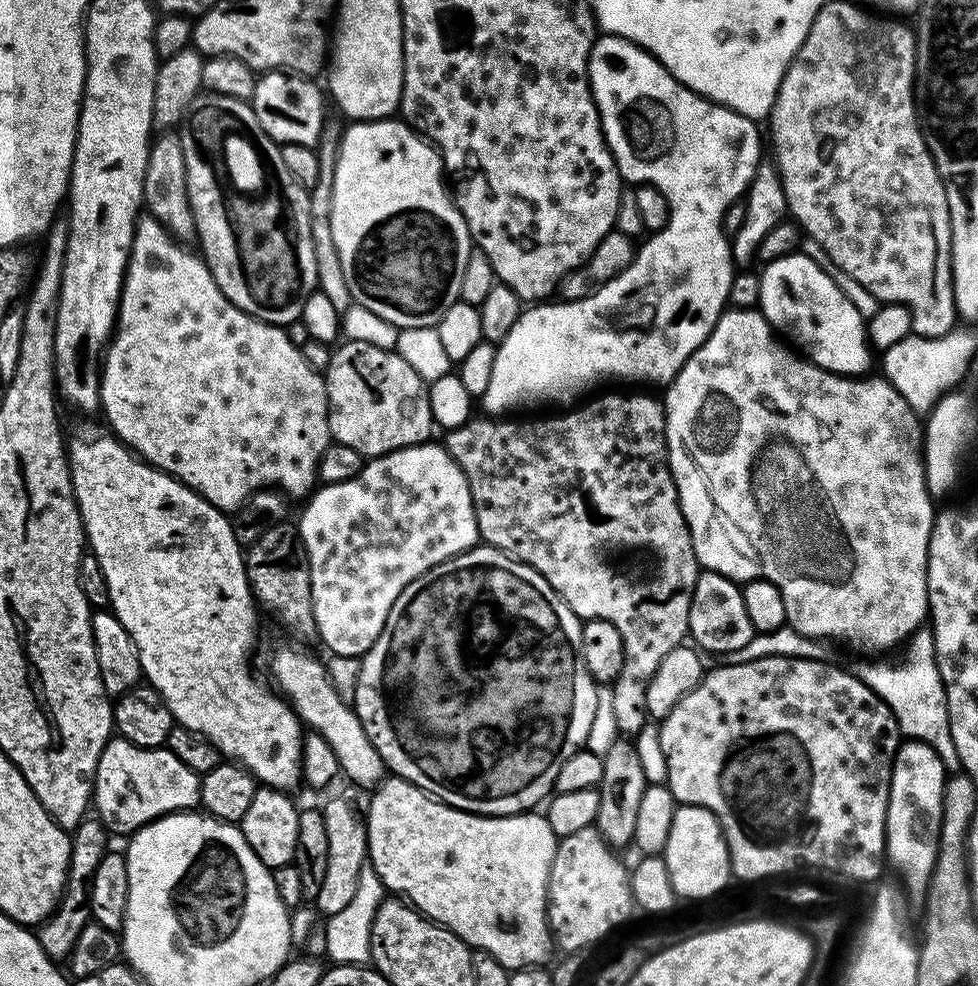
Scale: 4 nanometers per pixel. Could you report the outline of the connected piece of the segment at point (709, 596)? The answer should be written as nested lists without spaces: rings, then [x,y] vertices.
[[[701,571],[690,602],[688,636],[697,649],[717,654],[741,649],[750,642],[754,629],[742,602],[741,585],[717,572]]]

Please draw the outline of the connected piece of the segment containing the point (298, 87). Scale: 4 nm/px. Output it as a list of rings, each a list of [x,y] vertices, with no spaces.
[[[284,70],[263,73],[256,81],[250,103],[262,130],[277,144],[297,144],[316,148],[324,132],[325,93],[311,79]]]

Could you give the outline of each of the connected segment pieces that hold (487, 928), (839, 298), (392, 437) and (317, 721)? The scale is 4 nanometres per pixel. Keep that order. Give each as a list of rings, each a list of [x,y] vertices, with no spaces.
[[[389,775],[371,793],[371,796],[372,801],[368,804],[368,812],[366,808],[368,860],[372,862],[378,878],[381,879],[389,893],[403,898],[417,912],[424,913],[429,920],[435,920],[436,923],[444,925],[455,936],[462,938],[469,948],[488,952],[494,958],[498,958],[498,962],[502,962],[502,966],[506,966],[509,970],[531,968],[545,963],[543,960],[551,952],[554,952],[552,929],[548,926],[548,879],[550,878],[550,866],[554,862],[554,854],[558,843],[558,837],[554,834],[554,830],[550,830],[547,815],[535,816],[537,813],[529,810],[518,816],[477,816],[475,812],[463,812],[457,808],[452,808],[450,805],[442,803],[441,800],[429,796],[418,786],[414,786],[394,775]]]
[[[796,250],[763,265],[764,272],[759,273],[762,282],[759,311],[781,337],[789,336],[791,343],[812,363],[840,376],[863,377],[874,355],[865,317],[860,317],[855,302],[801,252]]]
[[[350,339],[343,341],[344,345],[333,351],[326,371],[323,373],[326,394],[328,395],[328,435],[333,441],[342,446],[348,446],[356,450],[363,458],[375,458],[387,456],[389,452],[397,452],[399,448],[413,448],[416,444],[427,444],[433,439],[434,425],[430,414],[430,398],[428,397],[428,384],[419,376],[418,371],[406,362],[406,358],[399,355],[396,350],[383,348],[382,346],[370,346],[370,342],[354,342]]]
[[[280,648],[272,660],[272,672],[280,683],[279,691],[296,709],[296,715],[307,727],[308,724],[312,727],[309,729],[313,733],[330,742],[340,763],[341,773],[345,777],[348,775],[360,788],[375,789],[385,779],[384,763],[378,750],[374,750],[370,738],[366,738],[366,730],[362,730],[362,722],[358,722],[355,711],[336,692],[327,667],[296,648]]]

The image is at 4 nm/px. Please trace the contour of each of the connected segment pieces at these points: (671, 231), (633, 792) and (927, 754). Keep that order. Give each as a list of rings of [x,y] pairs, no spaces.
[[[607,34],[597,35],[594,46],[590,50],[588,59],[588,81],[592,87],[592,97],[596,103],[596,109],[600,115],[600,125],[604,131],[604,137],[612,156],[616,159],[616,168],[620,171],[625,181],[633,180],[633,185],[652,184],[666,198],[668,203],[668,221],[660,232],[651,233],[648,241],[642,243],[636,249],[636,256],[632,264],[622,270],[613,280],[607,280],[605,284],[599,285],[595,292],[591,292],[581,300],[564,300],[560,304],[548,304],[552,302],[540,302],[535,306],[528,306],[521,311],[518,322],[506,334],[506,338],[499,341],[494,358],[494,371],[490,374],[490,386],[486,386],[482,397],[484,408],[493,417],[500,418],[507,408],[524,408],[527,404],[568,404],[576,400],[584,392],[587,384],[595,380],[604,380],[607,376],[613,376],[616,380],[645,380],[648,384],[667,385],[682,370],[685,362],[697,352],[706,342],[706,338],[714,330],[714,326],[724,315],[728,304],[728,285],[732,283],[734,265],[732,262],[732,246],[729,233],[724,229],[724,215],[727,208],[736,200],[741,199],[747,193],[748,185],[756,176],[756,169],[762,163],[760,157],[760,132],[757,121],[751,120],[749,116],[738,114],[729,108],[723,108],[713,100],[707,100],[692,92],[682,82],[675,80],[663,66],[656,61],[656,57],[649,54],[644,48],[632,40],[624,40],[621,36],[609,36]]]
[[[617,738],[602,759],[604,765],[602,782],[598,789],[600,797],[594,828],[613,850],[621,850],[620,848],[632,844],[634,826],[638,823],[638,805],[642,802],[642,794],[647,790],[649,782],[646,774],[642,774],[642,762],[638,762],[635,743],[627,739]]]
[[[913,739],[901,743],[896,751],[896,761],[892,767],[892,785],[886,814],[886,860],[891,867],[892,864],[896,867],[901,882],[912,892],[924,894],[928,891],[928,879],[932,877],[932,867],[936,861],[936,851],[940,841],[945,779],[944,764],[931,745],[924,743],[923,740]]]

